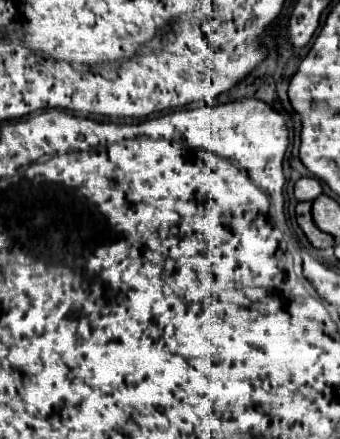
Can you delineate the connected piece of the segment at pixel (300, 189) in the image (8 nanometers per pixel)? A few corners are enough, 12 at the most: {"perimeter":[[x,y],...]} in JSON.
{"perimeter":[[304,176],[296,182],[298,200],[316,200],[322,194],[318,178]]}

